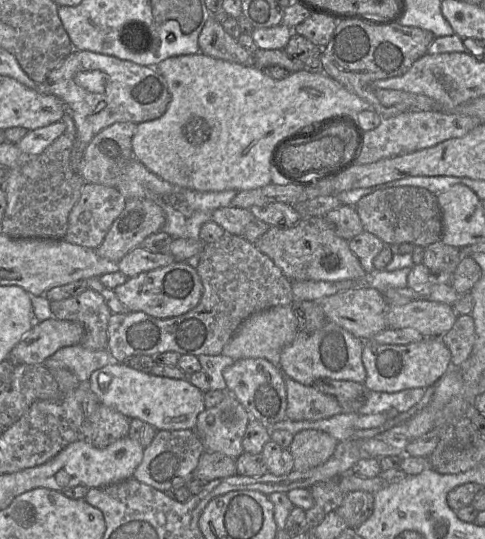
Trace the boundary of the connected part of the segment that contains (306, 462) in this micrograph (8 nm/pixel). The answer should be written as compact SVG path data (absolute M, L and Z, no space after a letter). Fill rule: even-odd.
M302 430L293 436L289 451L294 470L306 471L327 462L334 454L338 441L318 430Z

